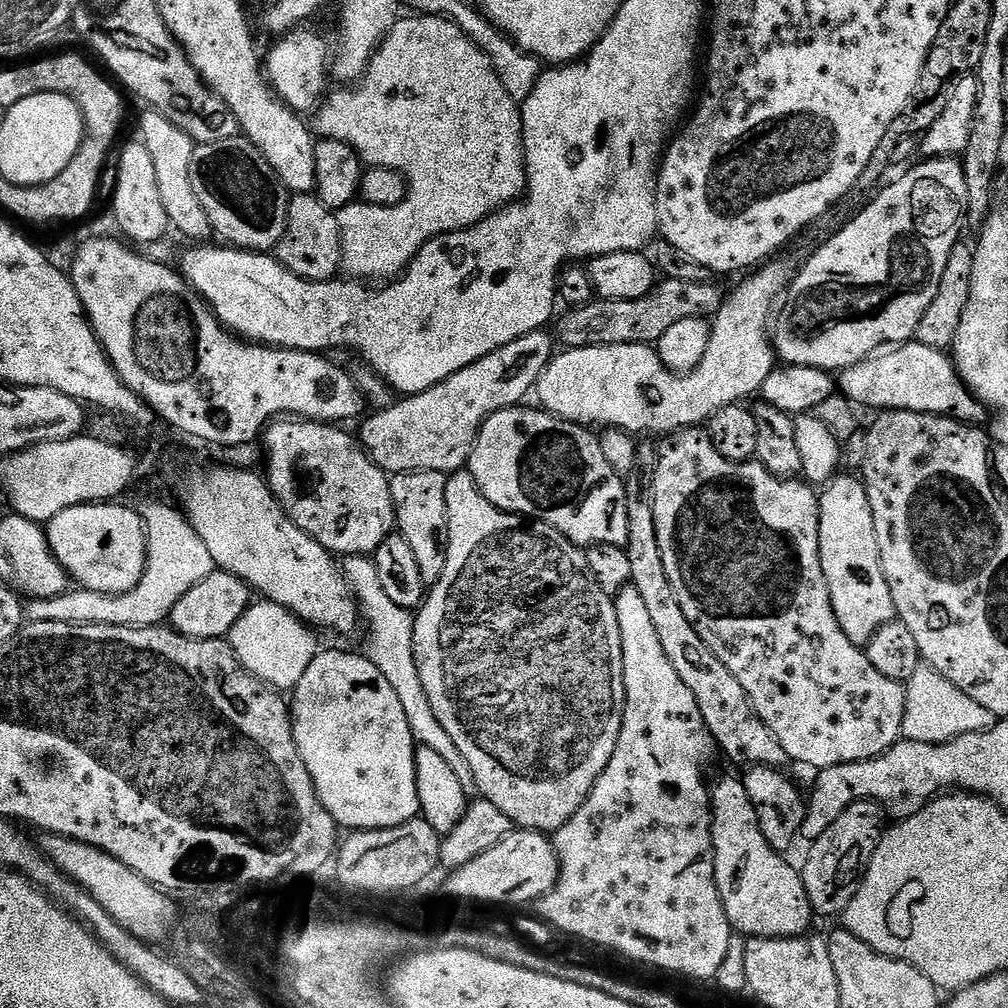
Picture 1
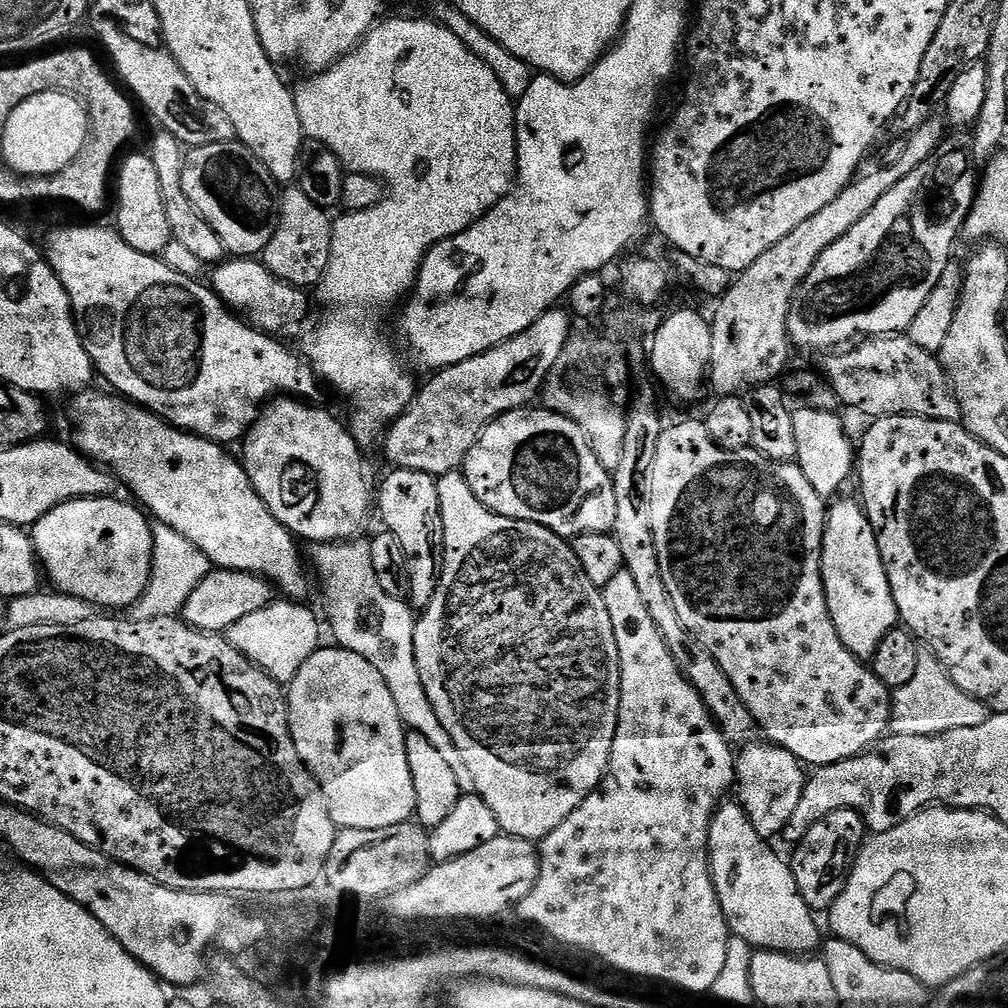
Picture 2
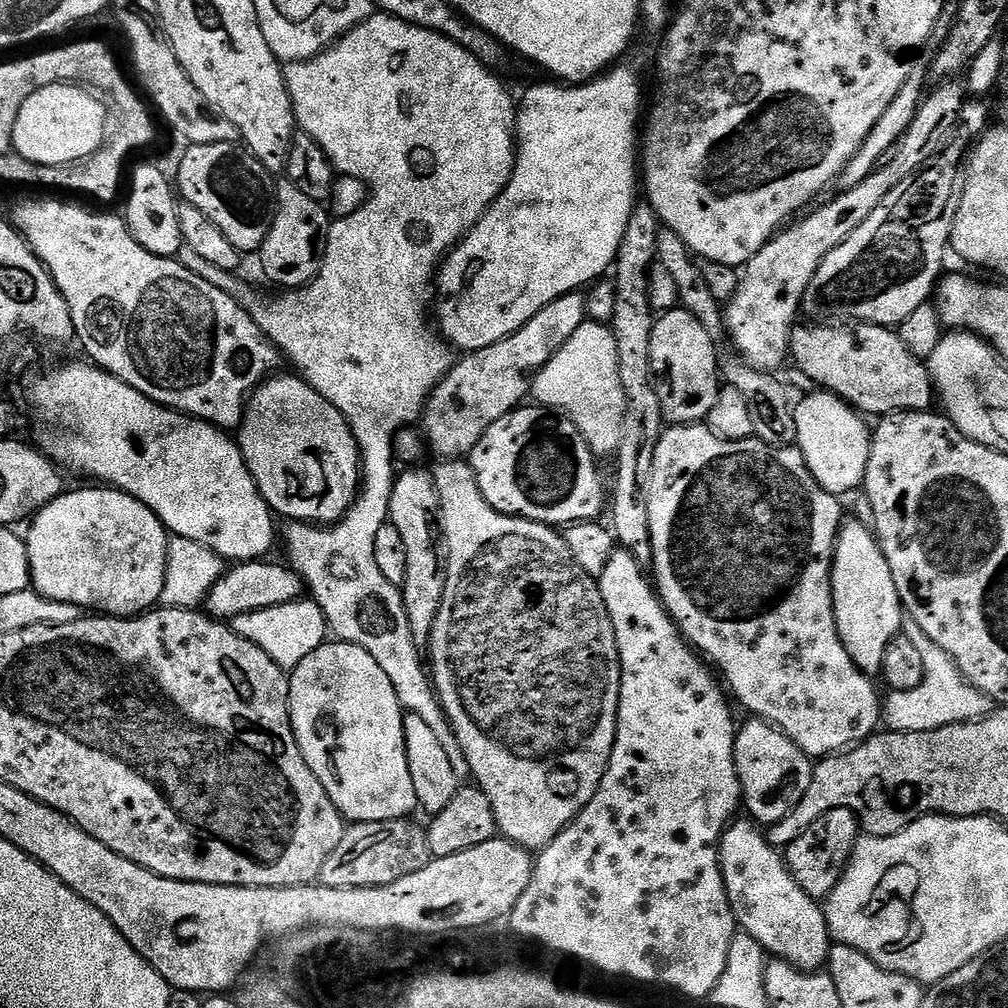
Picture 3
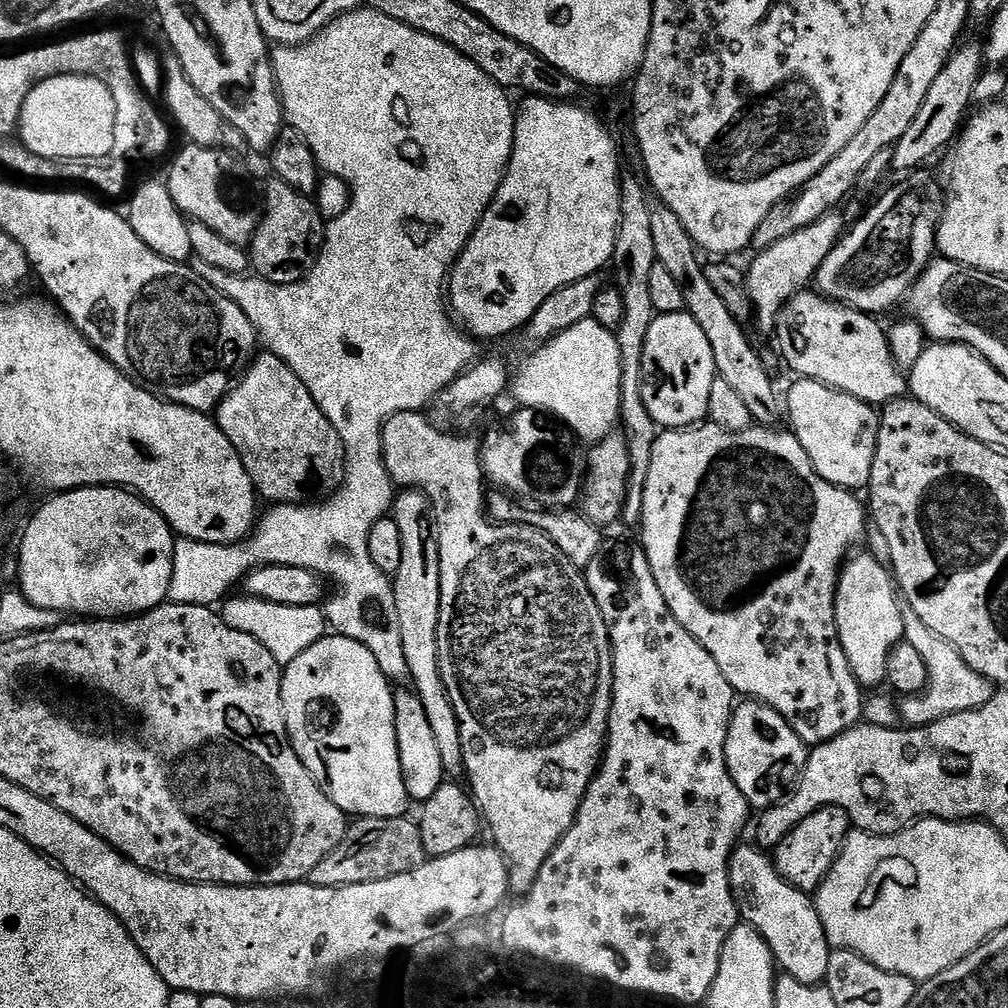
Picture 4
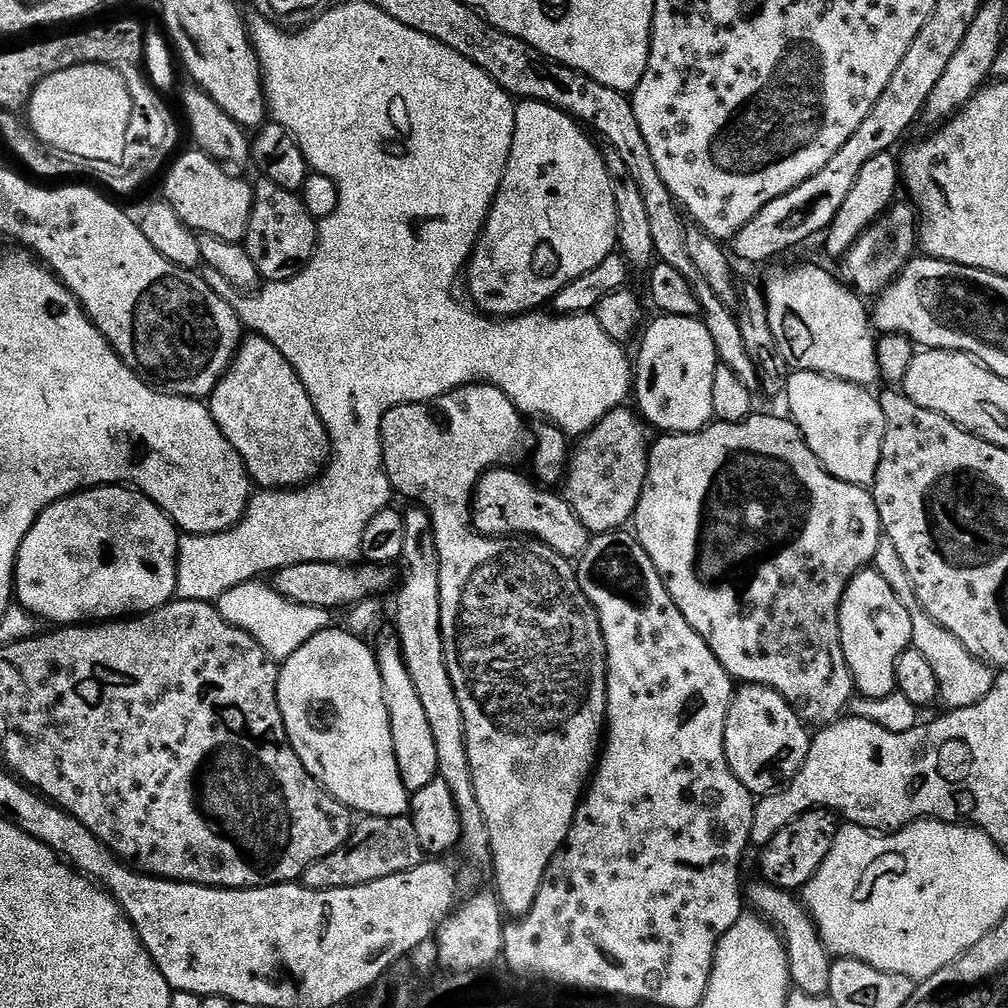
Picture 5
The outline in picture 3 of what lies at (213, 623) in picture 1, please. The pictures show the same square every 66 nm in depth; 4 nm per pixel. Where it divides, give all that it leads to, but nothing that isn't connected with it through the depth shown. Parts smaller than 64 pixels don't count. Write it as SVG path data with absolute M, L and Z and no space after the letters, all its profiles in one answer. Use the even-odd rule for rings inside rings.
M268 558L245 560L225 570L208 594L207 611L221 622L231 622L235 616L286 606L301 599L306 592L304 579L287 563L271 564L270 561Z

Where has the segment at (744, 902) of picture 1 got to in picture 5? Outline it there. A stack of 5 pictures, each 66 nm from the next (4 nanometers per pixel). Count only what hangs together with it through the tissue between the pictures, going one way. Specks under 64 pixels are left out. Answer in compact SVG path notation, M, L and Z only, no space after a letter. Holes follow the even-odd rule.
M763 882L755 883L749 888L747 885L747 903L751 907L752 904L756 907L753 909L776 929L780 941L784 943L784 949L788 955L788 979L791 987L802 994L828 996L833 957L829 956L826 946L820 940L820 932L816 928L816 923L812 921L812 917L808 915L808 909L791 892L783 892L781 888L775 888Z

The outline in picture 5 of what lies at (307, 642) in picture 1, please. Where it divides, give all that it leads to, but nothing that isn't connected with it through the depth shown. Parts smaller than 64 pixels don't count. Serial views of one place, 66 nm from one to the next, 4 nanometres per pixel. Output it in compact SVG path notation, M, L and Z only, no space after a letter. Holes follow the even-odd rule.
M268 582L234 586L234 590L226 590L226 594L220 596L218 607L230 626L250 634L250 638L254 638L254 642L258 642L258 646L262 646L262 650L266 650L266 654L277 662L288 660L294 650L306 646L314 634L326 630L333 623L333 613L329 609L290 602Z

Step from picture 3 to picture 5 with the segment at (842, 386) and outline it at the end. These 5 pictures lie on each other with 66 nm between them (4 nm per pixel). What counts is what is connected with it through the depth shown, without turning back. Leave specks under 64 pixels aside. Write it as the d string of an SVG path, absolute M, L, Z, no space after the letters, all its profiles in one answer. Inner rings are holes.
M800 264L797 268L784 268L769 278L763 293L774 342L789 369L826 374L871 389L876 386L872 384L882 380L876 353L878 336L872 317L869 309L864 309L865 301L833 276L816 264Z

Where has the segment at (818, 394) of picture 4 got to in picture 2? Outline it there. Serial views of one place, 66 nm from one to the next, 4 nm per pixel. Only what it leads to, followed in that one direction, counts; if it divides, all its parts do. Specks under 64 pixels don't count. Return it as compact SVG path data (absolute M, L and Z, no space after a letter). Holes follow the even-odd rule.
M797 407L792 417L794 418L794 442L798 442L796 460L802 474L806 474L810 486L814 486L814 490L818 490L820 496L835 497L837 495L835 492L847 482L851 472L853 475L858 464L858 452L854 447L854 440L852 444L843 422L824 408L799 409Z

